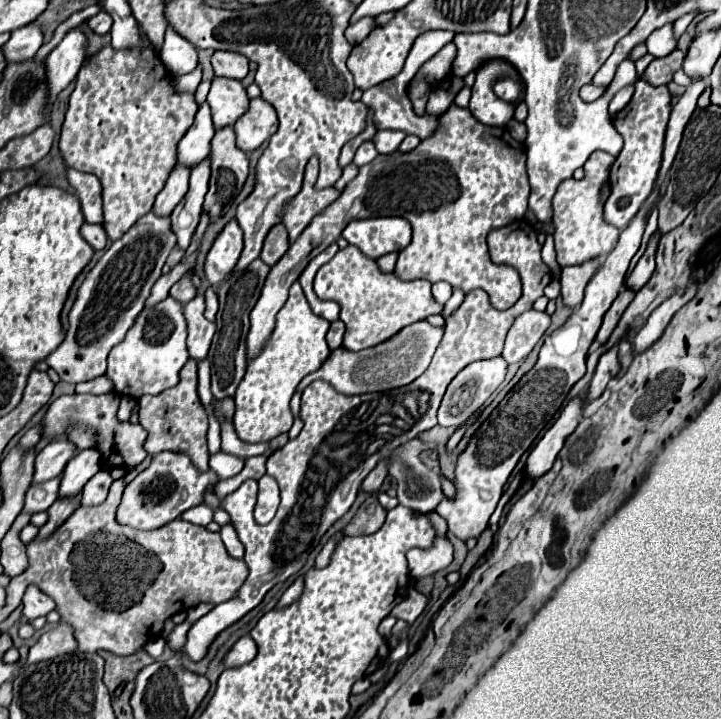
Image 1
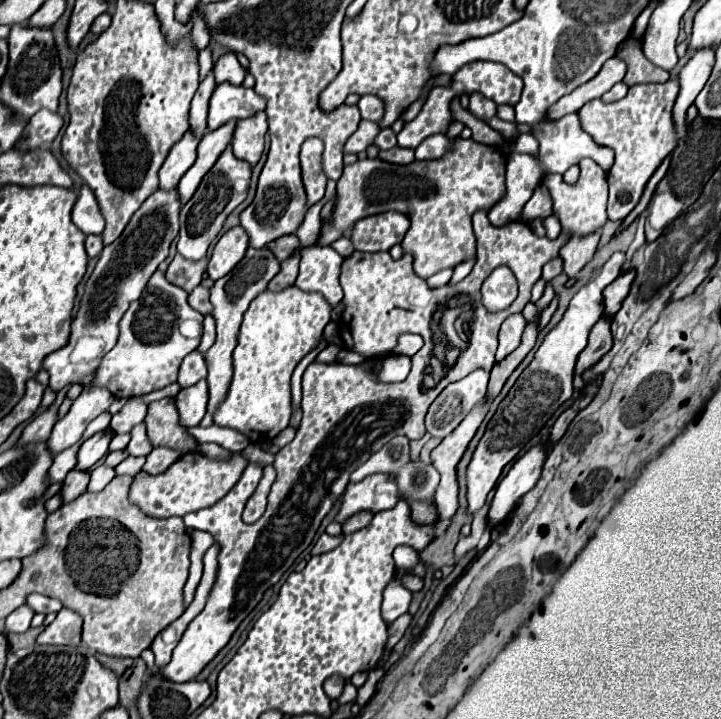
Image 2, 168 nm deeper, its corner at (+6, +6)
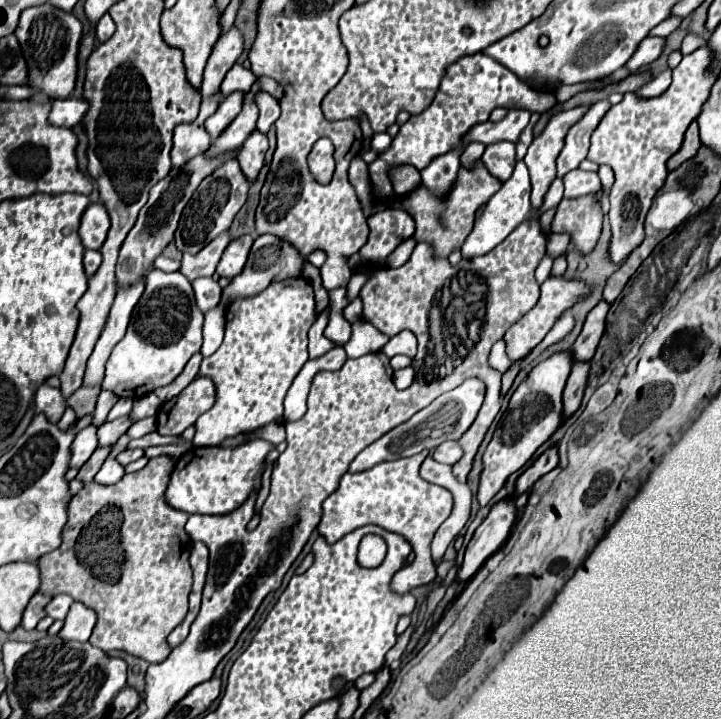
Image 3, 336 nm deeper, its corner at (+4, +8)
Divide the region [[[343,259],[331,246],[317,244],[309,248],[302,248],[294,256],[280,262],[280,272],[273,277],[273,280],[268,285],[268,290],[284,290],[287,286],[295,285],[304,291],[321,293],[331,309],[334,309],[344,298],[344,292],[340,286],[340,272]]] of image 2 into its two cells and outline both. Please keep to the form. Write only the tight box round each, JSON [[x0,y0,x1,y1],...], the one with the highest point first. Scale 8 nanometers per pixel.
[[295,245,344,309],[268,252,299,290]]

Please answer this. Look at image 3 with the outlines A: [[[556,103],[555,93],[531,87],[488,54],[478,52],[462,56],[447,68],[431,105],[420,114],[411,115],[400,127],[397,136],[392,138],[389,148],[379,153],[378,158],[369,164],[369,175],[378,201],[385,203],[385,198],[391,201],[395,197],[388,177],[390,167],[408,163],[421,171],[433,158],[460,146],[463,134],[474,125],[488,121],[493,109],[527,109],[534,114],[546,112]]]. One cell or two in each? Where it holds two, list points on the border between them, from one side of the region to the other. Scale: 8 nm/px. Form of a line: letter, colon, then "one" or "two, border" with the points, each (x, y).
A: one

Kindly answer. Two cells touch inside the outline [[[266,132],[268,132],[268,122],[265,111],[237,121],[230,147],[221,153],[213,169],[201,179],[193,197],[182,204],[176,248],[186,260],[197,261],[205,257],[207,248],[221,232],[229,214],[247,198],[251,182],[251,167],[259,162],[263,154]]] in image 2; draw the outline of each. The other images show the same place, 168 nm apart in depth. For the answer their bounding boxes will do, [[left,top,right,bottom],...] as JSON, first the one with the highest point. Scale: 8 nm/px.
[[230,111,268,167],[177,147,251,260]]

